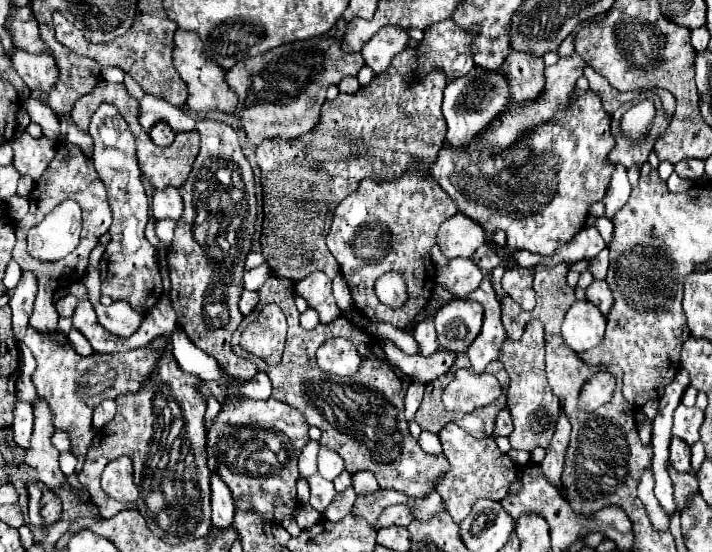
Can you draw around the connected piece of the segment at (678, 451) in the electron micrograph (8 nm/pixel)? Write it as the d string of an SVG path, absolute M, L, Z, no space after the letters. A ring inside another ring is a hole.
M673 437L669 451L671 451L669 461L675 471L689 471L691 469L691 449L683 443L683 439Z

